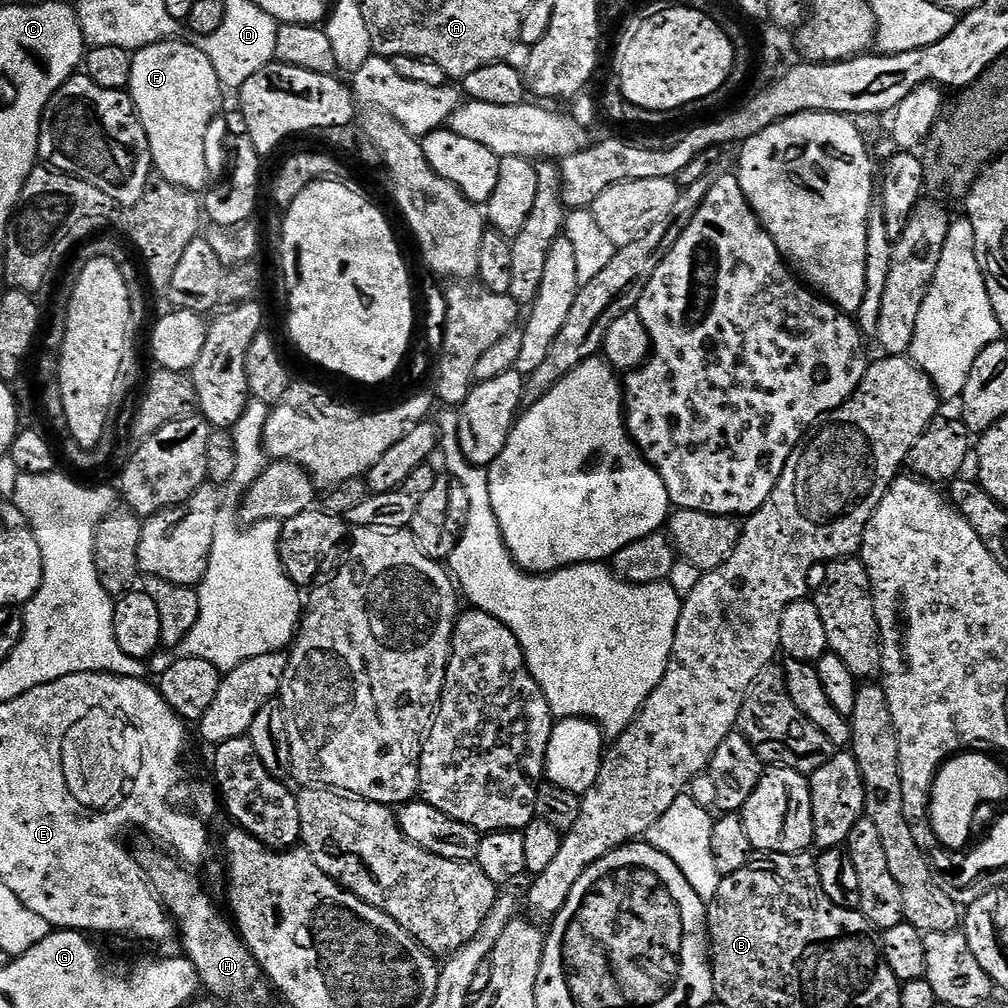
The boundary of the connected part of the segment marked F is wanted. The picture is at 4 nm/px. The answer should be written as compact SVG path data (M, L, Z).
M173 38L151 44L133 55L130 95L146 130L146 138L150 142L152 167L158 173L159 179L184 188L188 192L200 194L210 184L207 136L212 128L212 119L220 108L222 89L218 74L214 74L214 66L210 66L210 58L206 58L206 54L195 43L187 44L180 39Z

